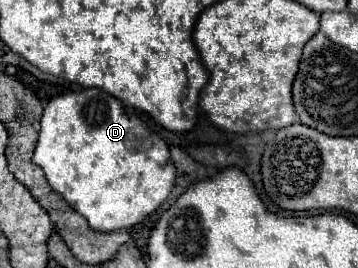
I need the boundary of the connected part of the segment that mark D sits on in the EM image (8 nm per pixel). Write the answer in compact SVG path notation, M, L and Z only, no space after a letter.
M80 88L48 102L32 160L42 166L50 186L98 232L140 224L170 196L176 178L168 144L100 88Z

